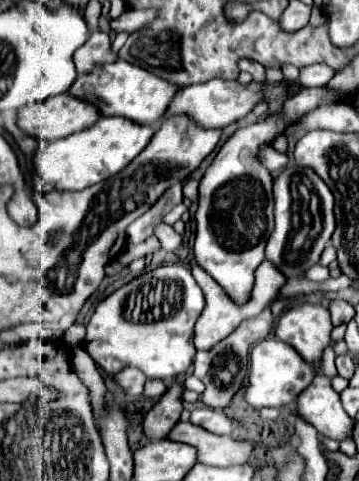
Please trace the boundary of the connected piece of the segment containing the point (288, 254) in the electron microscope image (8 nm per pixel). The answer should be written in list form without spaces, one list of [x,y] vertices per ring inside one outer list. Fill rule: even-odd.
[[[289,163],[273,181],[275,197],[275,229],[267,241],[265,257],[287,277],[303,279],[305,271],[319,263],[321,253],[331,243],[335,231],[335,213],[333,213],[333,195],[325,181],[305,165]]]

